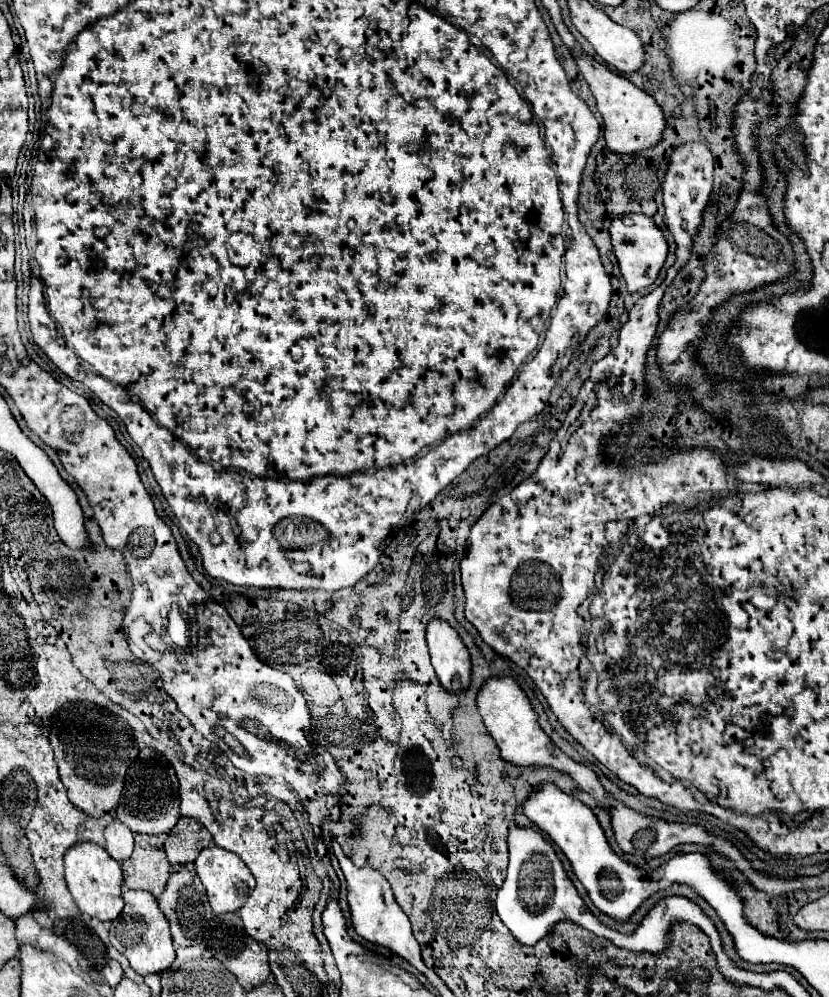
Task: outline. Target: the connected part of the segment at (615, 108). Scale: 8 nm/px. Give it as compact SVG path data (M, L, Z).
M574 54L576 64L590 86L590 92L596 98L598 112L604 118L604 140L608 150L618 154L634 154L636 150L652 148L652 144L660 142L660 134L666 126L660 106L652 96L634 86L628 78L618 72L612 72L606 64L600 64L590 54Z

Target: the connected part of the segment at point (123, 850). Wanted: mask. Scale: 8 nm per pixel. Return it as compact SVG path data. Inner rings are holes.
M114 820L112 824L108 824L104 838L106 838L106 852L118 862L124 862L134 850L134 836L122 822Z

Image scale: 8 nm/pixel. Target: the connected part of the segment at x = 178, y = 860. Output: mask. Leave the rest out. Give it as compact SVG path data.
M180 818L176 826L164 838L164 850L170 864L174 866L192 866L198 854L212 844L212 836L200 822Z

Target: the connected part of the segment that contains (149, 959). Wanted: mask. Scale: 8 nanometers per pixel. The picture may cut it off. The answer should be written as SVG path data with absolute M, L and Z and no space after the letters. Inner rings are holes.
M124 890L122 898L126 902L122 914L110 922L110 942L112 946L122 952L136 974L146 976L152 972L162 972L174 962L174 944L170 938L168 920L164 918L158 902L146 890Z

